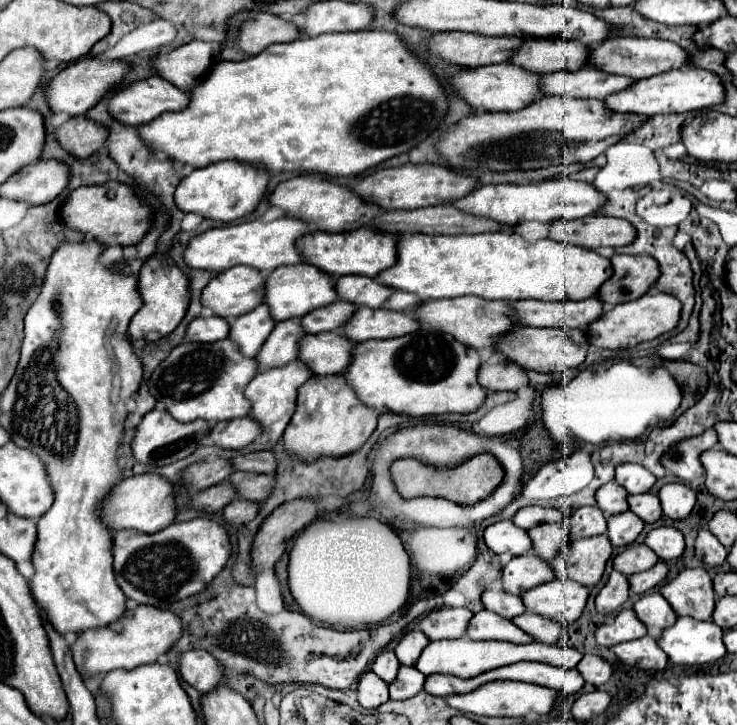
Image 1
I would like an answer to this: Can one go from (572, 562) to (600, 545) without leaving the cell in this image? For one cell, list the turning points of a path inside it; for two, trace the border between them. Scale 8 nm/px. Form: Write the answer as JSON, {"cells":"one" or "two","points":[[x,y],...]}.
{"cells":"one","points":[[584,549]]}

